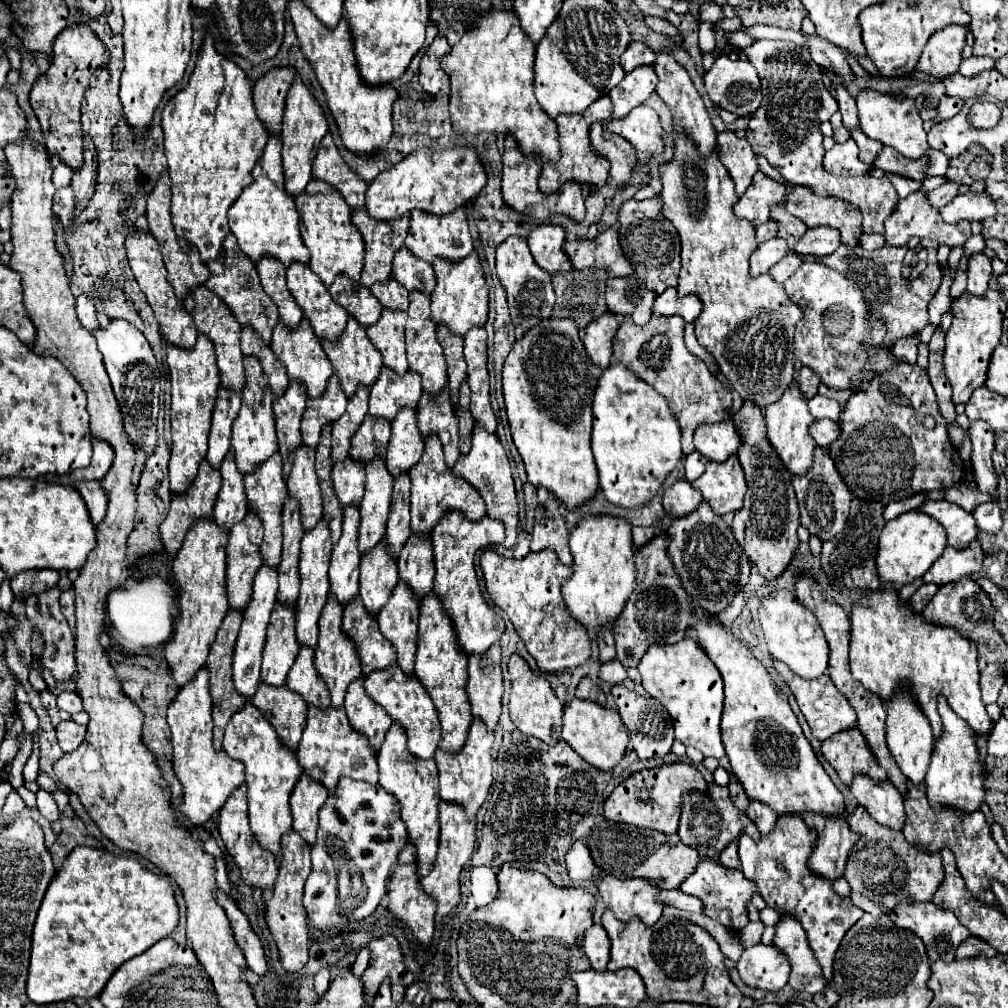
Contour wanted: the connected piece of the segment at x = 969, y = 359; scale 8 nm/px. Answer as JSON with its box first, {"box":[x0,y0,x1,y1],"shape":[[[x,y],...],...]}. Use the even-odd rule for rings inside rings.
{"box":[943,289,1005,403],"shape":[[[987,289],[981,297],[975,297],[971,293],[963,293],[953,303],[953,323],[945,337],[945,359],[943,359],[943,371],[951,383],[953,389],[953,403],[967,403],[971,393],[981,387],[987,379],[987,367],[989,359],[995,351],[995,347],[1001,343],[1003,335],[1003,317],[1005,317],[1005,301],[997,291]]]}

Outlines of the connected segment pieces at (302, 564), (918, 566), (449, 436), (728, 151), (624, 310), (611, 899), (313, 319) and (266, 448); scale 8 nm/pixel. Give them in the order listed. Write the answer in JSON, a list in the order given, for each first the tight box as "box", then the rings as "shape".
[{"box":[295,519,331,649],"shape":[[[321,519],[319,525],[311,531],[305,533],[301,541],[301,557],[299,557],[299,575],[301,575],[301,589],[299,589],[299,599],[295,603],[295,633],[297,633],[297,643],[303,647],[315,649],[317,645],[317,621],[321,615],[321,609],[327,603],[329,595],[329,559],[331,559],[331,537],[327,523]]]},{"box":[877,511,947,585],"shape":[[[907,511],[899,517],[885,523],[881,535],[879,535],[879,547],[877,547],[877,573],[883,583],[889,585],[907,585],[915,579],[923,577],[925,571],[935,563],[935,557],[943,553],[947,545],[945,529],[931,517],[919,511]]]},{"box":[417,389,459,469],"shape":[[[447,389],[439,397],[427,397],[423,393],[417,405],[417,429],[423,437],[437,435],[443,443],[447,469],[453,469],[459,459],[459,423],[455,411],[451,409]]]},{"box":[715,131,759,197],"shape":[[[723,131],[717,135],[715,153],[719,161],[727,167],[729,175],[735,181],[735,191],[741,197],[753,181],[753,175],[759,171],[757,157],[747,143],[747,139],[739,139],[733,131]]]},{"box":[605,275,655,325],"shape":[[[637,275],[631,277],[611,277],[607,279],[605,289],[607,309],[613,315],[629,315],[637,325],[645,325],[651,319],[651,307],[655,301],[655,293],[645,289]]]},{"box":[597,877,663,927],"shape":[[[605,877],[599,881],[597,889],[605,907],[611,909],[621,923],[637,917],[647,927],[653,927],[661,917],[663,905],[655,899],[661,889],[651,889],[643,879],[619,881],[615,877]]]},{"box":[287,265,347,343],"shape":[[[291,265],[287,269],[287,287],[303,317],[313,327],[313,333],[319,339],[335,343],[345,329],[347,313],[335,305],[327,287],[311,273],[309,265]]]},{"box":[233,357,277,475],"shape":[[[245,357],[245,389],[241,397],[241,411],[233,425],[233,443],[235,463],[241,475],[253,473],[261,463],[265,463],[277,451],[277,435],[273,423],[273,397],[265,373],[255,357]]]}]

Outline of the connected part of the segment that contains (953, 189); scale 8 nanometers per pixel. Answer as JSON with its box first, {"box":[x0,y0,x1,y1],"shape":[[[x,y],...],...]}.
{"box":[927,183,959,209],"shape":[[[943,183],[941,187],[929,191],[929,193],[927,193],[927,199],[929,199],[929,203],[931,203],[933,207],[939,209],[939,207],[947,205],[947,203],[957,195],[957,189],[959,189],[959,183]]]}

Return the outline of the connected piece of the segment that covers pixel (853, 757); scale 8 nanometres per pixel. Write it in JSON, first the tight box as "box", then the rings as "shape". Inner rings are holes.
{"box":[821,727,887,785],"shape":[[[855,727],[847,733],[837,733],[835,737],[827,739],[821,747],[821,753],[845,785],[851,785],[855,775],[869,775],[873,781],[887,779],[883,769],[875,765],[861,731]]]}

